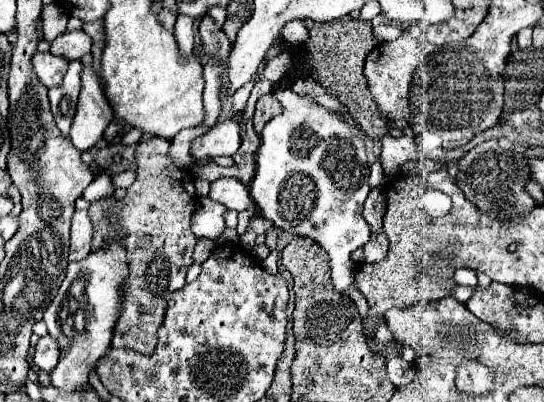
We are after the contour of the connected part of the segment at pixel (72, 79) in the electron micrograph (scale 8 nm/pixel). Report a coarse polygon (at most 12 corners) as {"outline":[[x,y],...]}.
{"outline":[[70,61],[62,85],[48,91],[64,135],[78,103],[82,63]]}

